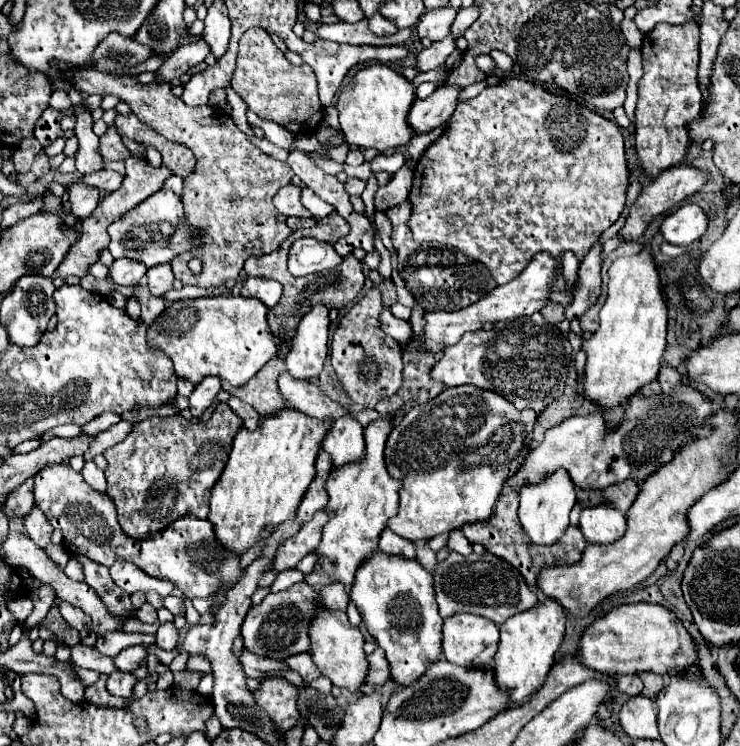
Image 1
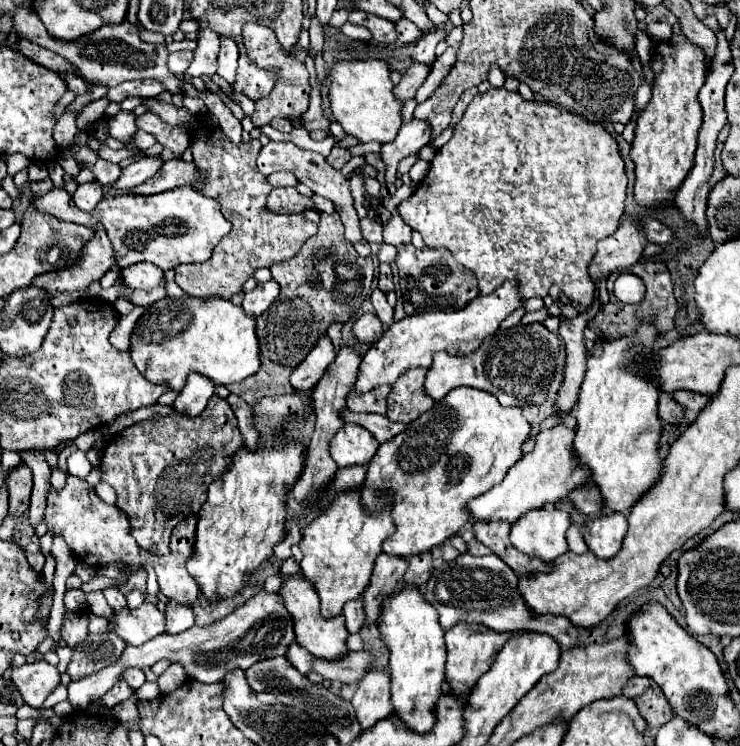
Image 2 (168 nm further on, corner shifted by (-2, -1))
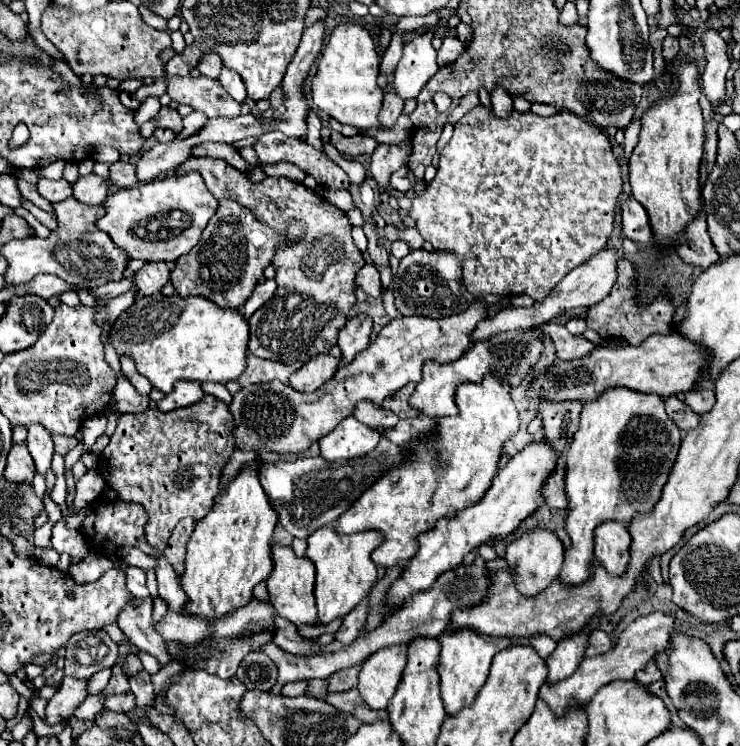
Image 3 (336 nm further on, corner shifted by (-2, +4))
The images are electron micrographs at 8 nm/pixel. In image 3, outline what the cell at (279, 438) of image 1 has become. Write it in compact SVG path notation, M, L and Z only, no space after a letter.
M260 460L252 466L244 466L244 470L240 470L240 474L236 474L236 478L232 478L232 482L224 490L220 490L206 518L198 520L194 526L194 532L186 546L186 570L180 576L180 584L190 600L184 610L190 614L202 618L220 618L244 606L252 598L252 588L258 582L266 580L272 572L272 534L278 524L278 518L258 480L258 468Z

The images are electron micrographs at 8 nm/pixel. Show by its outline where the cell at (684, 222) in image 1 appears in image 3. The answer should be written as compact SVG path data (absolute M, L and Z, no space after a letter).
M634 198L622 204L622 232L626 238L638 244L654 244L654 234L650 228L648 214L644 206Z

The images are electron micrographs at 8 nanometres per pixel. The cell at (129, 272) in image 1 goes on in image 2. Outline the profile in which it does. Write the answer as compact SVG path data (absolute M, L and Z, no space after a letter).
M136 263L136 267L122 269L122 279L132 289L152 289L162 283L164 271L154 263Z

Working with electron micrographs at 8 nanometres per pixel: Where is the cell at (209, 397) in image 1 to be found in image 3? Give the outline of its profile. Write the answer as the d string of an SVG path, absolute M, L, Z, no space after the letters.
M180 380L176 382L174 390L158 402L158 410L162 412L170 412L176 408L184 408L184 406L192 406L196 402L200 402L200 398L204 396L204 390L200 386L200 382L192 382L192 380Z

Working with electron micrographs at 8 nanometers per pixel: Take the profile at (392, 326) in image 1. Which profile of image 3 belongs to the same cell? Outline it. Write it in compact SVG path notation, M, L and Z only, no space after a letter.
M366 264L360 274L356 276L356 286L360 286L366 294L374 296L374 298L382 298L382 282L380 282L380 274L374 266Z

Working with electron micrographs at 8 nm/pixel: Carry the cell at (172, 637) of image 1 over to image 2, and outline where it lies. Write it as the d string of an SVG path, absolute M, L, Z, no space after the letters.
M168 599L168 603L166 603L166 633L176 635L180 631L186 631L192 625L194 625L192 607Z

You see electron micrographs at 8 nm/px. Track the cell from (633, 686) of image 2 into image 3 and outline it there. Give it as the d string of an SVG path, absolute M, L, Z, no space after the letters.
M652 660L652 662L648 662L642 670L638 670L638 672L636 672L636 680L638 680L640 684L644 684L644 686L648 686L648 684L652 684L652 682L660 680L660 678L662 678L662 674L660 674L660 670L656 668L654 660Z

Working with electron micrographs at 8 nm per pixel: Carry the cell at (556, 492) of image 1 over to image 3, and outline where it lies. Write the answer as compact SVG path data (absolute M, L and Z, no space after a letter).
M536 526L534 530L526 530L520 538L510 542L506 548L506 560L514 570L514 582L520 594L536 596L560 574L564 562L564 544L552 530Z

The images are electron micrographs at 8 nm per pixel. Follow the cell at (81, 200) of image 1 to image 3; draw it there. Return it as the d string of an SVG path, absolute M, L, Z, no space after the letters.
M88 174L82 176L74 182L74 198L82 204L102 204L102 200L108 194L108 184L104 178L96 176L96 174Z

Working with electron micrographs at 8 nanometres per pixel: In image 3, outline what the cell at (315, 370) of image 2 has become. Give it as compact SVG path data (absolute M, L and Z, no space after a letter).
M318 354L316 358L310 358L300 370L296 370L290 376L290 386L298 392L314 392L318 390L326 380L332 378L332 374L338 370L340 360L330 354Z

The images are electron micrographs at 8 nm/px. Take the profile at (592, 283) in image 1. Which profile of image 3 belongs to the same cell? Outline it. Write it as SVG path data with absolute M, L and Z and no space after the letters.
M540 402L540 418L544 420L544 440L548 440L554 450L564 452L570 446L572 436L578 430L580 410L582 402Z

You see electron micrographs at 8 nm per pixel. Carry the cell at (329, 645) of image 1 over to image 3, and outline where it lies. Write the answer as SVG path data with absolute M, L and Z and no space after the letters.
M272 544L272 562L274 570L268 576L268 592L270 592L270 602L276 608L276 612L290 620L292 624L308 624L316 626L316 598L314 598L314 580L308 576L314 576L314 566L308 558L298 558L292 548Z

